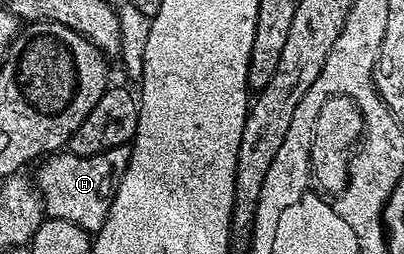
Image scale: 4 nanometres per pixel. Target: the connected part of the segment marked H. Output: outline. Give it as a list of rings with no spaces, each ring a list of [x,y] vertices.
[[[127,145],[96,155],[75,155],[69,149],[63,149],[46,156],[34,168],[36,171],[33,174],[35,189],[43,200],[44,212],[53,219],[73,221],[73,225],[89,233],[99,231],[117,193],[117,185],[129,165],[130,156],[131,148]]]

